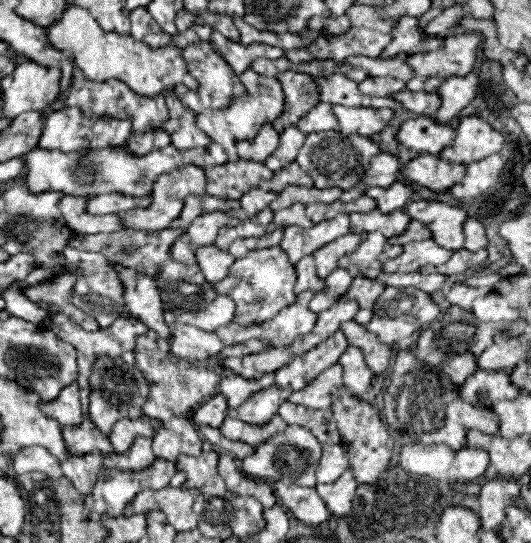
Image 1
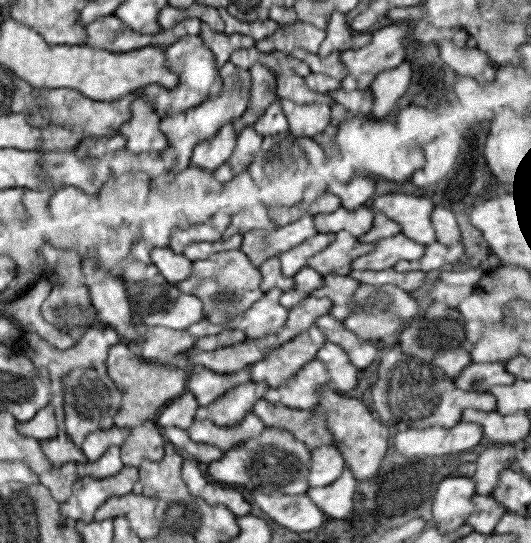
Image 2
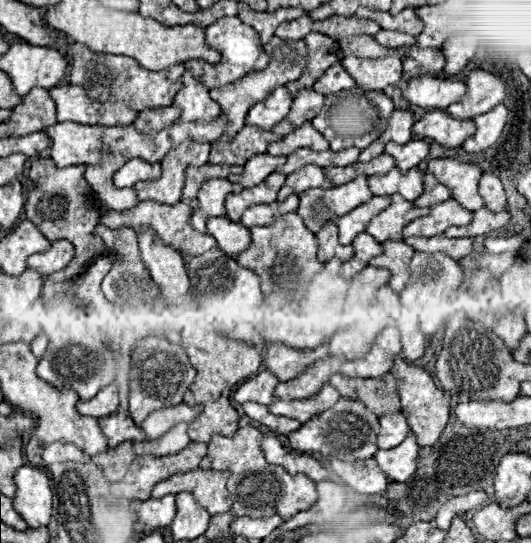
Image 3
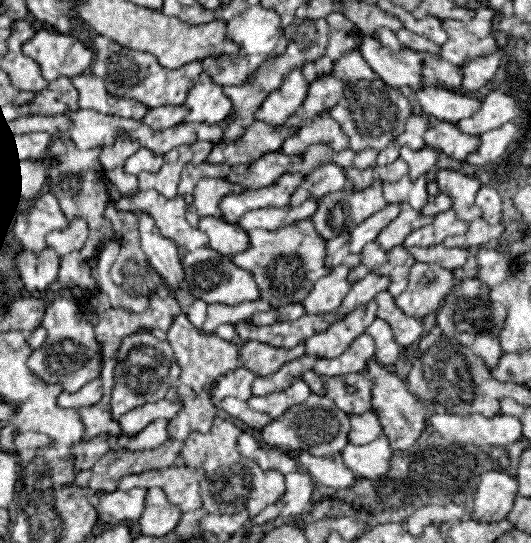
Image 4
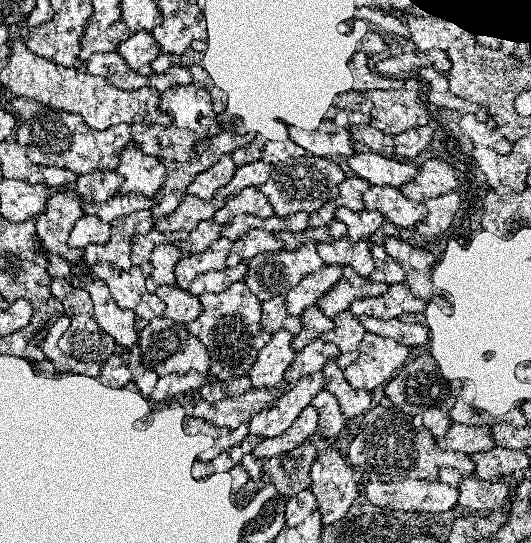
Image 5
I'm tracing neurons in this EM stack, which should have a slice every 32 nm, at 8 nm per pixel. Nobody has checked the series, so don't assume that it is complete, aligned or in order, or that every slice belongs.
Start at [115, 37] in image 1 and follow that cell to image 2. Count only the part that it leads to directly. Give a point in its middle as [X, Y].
[44, 66]

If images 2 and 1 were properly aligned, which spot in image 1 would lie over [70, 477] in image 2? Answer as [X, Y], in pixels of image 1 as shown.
[96, 470]

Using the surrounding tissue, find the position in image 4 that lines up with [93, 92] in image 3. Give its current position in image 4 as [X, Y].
[114, 84]

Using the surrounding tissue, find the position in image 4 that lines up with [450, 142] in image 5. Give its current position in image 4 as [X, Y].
[514, 72]

